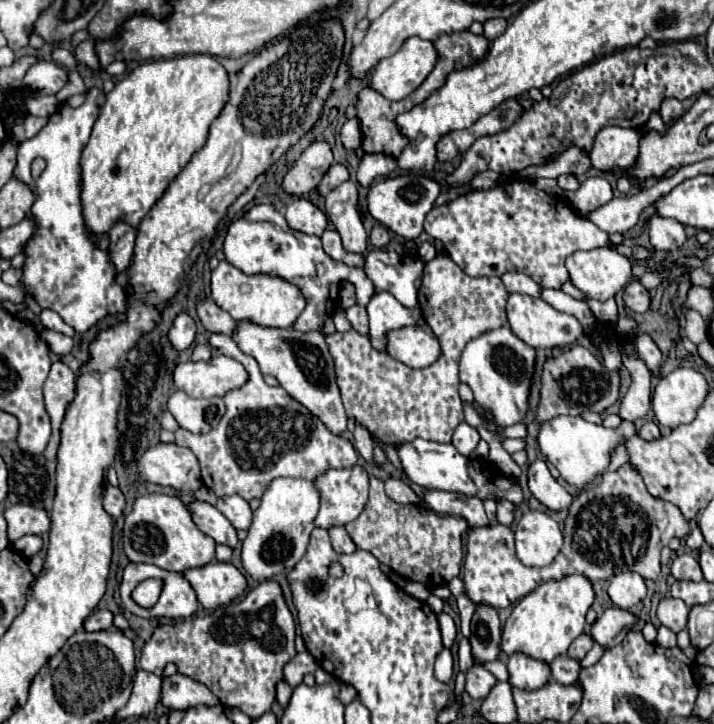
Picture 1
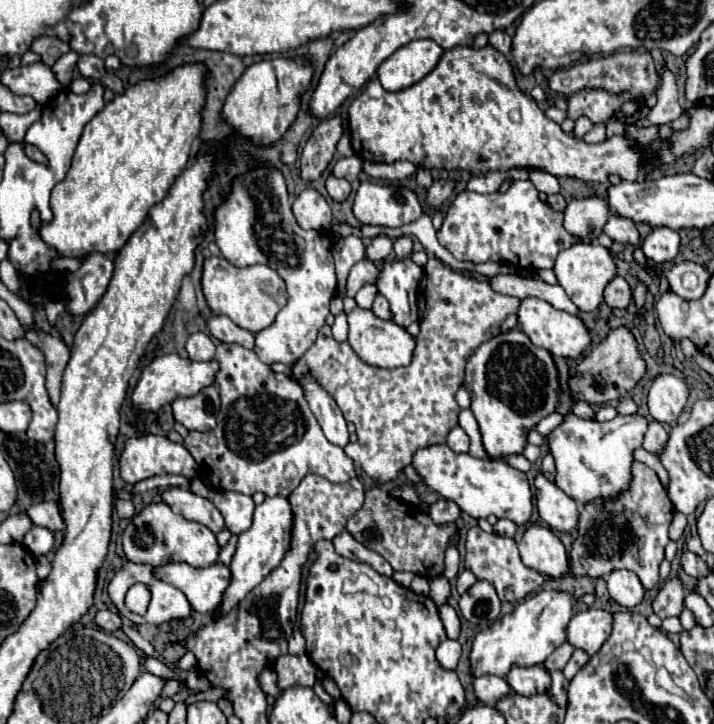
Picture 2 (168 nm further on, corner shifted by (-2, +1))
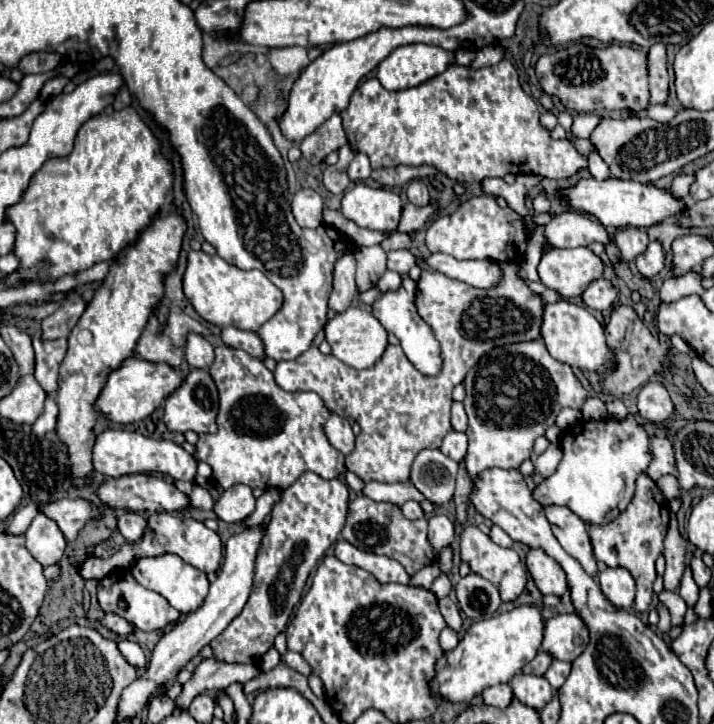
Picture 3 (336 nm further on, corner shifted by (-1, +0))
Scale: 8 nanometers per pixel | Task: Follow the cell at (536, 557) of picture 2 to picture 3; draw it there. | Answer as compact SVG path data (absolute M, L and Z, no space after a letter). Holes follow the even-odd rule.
M530 548L526 556L526 566L542 594L562 596L568 590L568 580L564 576L564 570L542 548Z

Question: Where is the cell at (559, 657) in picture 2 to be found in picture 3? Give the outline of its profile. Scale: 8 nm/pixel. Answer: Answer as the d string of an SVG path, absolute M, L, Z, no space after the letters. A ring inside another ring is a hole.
M538 652L538 654L536 654L536 658L524 666L524 670L522 670L522 672L542 676L542 674L550 668L552 660L554 660L554 658L552 658L552 656L548 656L548 652Z

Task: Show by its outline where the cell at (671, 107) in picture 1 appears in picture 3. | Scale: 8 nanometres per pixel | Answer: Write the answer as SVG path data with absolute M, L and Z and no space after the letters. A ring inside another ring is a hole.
M654 44L648 50L648 76L650 76L650 104L664 106L668 102L668 92L670 92L664 44Z

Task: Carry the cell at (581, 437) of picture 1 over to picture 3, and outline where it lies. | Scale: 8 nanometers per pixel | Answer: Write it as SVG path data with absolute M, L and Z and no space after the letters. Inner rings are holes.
M628 414L622 422L612 418L582 420L562 436L560 446L564 452L562 462L552 476L536 486L532 492L534 498L542 506L568 506L588 524L612 522L630 504L634 496L634 482L650 464L646 428L638 424L632 414Z

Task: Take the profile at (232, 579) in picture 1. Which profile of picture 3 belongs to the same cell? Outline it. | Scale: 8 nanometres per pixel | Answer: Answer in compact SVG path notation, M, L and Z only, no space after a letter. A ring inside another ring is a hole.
M162 554L162 556L156 556L156 558L142 558L142 560L136 562L136 566L132 566L132 574L136 574L138 584L162 594L182 614L190 614L196 608L200 608L200 604L204 602L204 596L208 594L208 588L210 588L208 576L204 572L200 572L198 568L186 564L176 554Z

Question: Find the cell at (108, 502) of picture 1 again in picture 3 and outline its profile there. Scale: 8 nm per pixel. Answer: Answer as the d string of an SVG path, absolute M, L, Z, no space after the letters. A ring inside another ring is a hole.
M124 512L124 514L118 518L118 530L122 532L122 536L124 536L128 542L140 540L140 536L144 534L144 528L146 528L146 520L144 520L144 516L140 516L138 512Z

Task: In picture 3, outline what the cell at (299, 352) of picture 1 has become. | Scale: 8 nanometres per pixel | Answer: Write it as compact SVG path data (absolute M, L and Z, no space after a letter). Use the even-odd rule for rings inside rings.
M330 414L326 424L324 424L324 432L326 432L328 442L334 448L338 448L342 454L352 452L352 448L354 448L354 434L352 434L352 428L350 428L346 418L342 418L338 414Z

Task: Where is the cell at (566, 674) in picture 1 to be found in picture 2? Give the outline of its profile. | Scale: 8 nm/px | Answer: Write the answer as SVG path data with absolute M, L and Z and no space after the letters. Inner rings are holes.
M553 671L553 683L551 683L551 697L553 701L559 705L559 707L565 707L567 705L567 687L569 687L569 681L561 675L561 671Z

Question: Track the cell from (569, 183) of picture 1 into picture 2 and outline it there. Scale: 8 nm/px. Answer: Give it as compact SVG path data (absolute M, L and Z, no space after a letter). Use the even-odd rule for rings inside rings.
M531 169L531 171L529 171L529 179L533 181L533 185L535 185L539 191L543 191L543 193L547 193L547 195L559 193L559 181L557 181L553 175L549 175L547 171Z

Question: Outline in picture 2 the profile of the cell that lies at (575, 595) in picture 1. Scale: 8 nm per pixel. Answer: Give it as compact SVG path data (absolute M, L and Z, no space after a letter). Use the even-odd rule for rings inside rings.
M539 591L521 601L509 615L499 617L487 631L475 635L469 653L471 675L505 677L513 665L531 667L543 663L555 647L565 643L565 623L573 615L573 603L573 597L565 591Z

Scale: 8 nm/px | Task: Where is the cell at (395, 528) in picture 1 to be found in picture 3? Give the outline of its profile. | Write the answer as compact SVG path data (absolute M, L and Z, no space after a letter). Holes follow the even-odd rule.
M358 496L350 502L342 538L364 552L374 552L374 554L382 554L382 556L398 560L406 568L406 572L414 576L420 568L436 562L436 554L432 546L428 544L426 524L428 524L426 518L408 520L400 512L400 508L390 502L376 502L376 500L370 500L368 496Z

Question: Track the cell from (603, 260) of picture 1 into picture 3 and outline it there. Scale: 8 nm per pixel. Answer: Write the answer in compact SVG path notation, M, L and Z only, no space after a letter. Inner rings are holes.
M552 248L542 256L538 266L542 284L566 300L580 298L580 292L592 280L602 278L602 272L604 264L590 248Z

